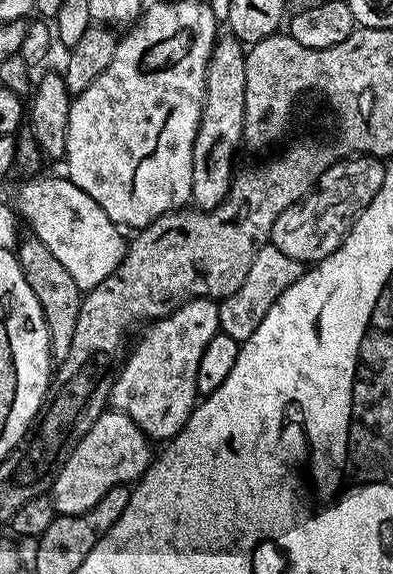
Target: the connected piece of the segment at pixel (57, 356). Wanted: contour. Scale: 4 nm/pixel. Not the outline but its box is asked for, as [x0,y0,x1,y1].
[17,237,83,363]

